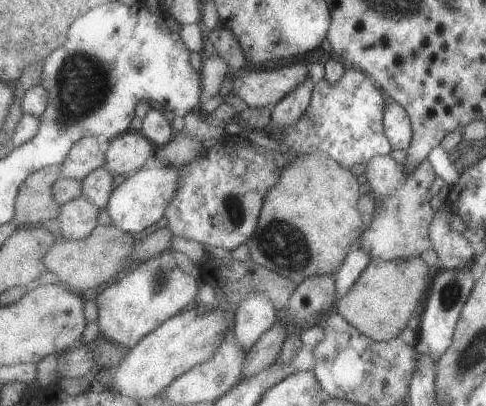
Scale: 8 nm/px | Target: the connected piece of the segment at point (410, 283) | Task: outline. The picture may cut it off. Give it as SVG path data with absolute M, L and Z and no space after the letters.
M373 257L353 286L335 302L334 311L373 341L397 339L410 316L415 314L419 301L427 298L433 278L432 269L420 257L399 258L397 261Z

